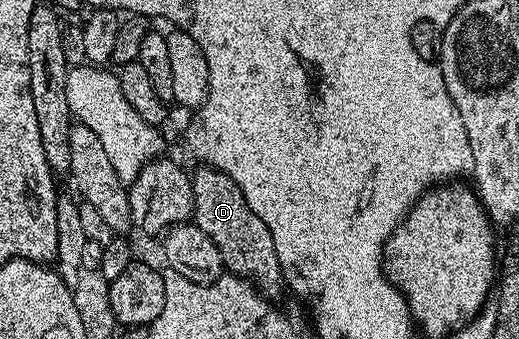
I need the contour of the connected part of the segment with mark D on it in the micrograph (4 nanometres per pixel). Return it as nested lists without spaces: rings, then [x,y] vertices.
[[[200,167],[192,179],[192,215],[191,220],[218,247],[218,255],[222,255],[224,268],[229,274],[243,277],[252,282],[259,292],[272,295],[284,281],[284,272],[280,269],[278,251],[274,251],[274,235],[270,235],[270,227],[250,211],[250,203],[246,203],[246,195],[242,195],[242,187],[230,179],[222,171],[211,167]]]

